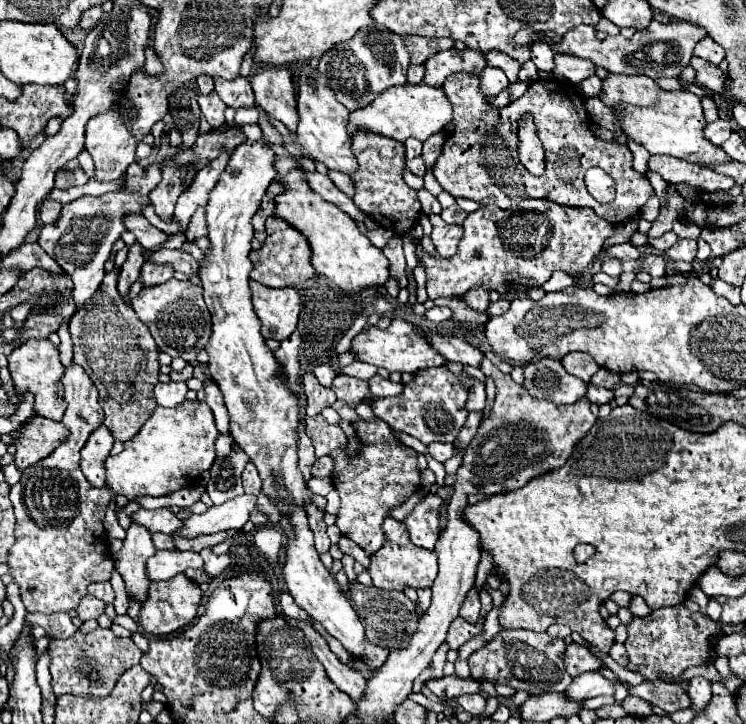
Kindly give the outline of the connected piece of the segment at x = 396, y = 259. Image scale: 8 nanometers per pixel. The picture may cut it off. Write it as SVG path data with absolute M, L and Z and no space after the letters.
M391 237L389 243L383 247L383 253L385 257L389 259L391 263L391 277L399 277L399 285L401 287L407 287L409 281L405 277L405 257L403 257L403 245L401 245L401 239L397 237Z

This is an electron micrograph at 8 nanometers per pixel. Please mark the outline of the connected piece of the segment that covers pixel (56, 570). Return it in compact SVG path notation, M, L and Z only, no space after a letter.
M77 363L65 369L61 383L65 389L63 397L67 403L67 411L61 423L69 429L69 437L49 457L27 467L23 471L21 481L11 487L11 503L15 507L17 523L15 523L15 545L9 549L7 557L9 573L13 575L13 581L19 585L21 601L27 607L27 611L39 611L45 615L77 609L81 597L87 595L87 587L95 581L109 581L111 571L115 567L103 537L105 535L103 519L111 503L111 491L107 487L99 489L93 487L79 469L79 451L87 443L89 435L97 429L97 425L103 423L103 409L97 401L97 389L93 381L89 381L87 373Z

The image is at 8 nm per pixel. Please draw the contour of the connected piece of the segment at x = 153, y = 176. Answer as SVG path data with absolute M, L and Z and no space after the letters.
M153 163L145 171L147 171L145 179L129 177L127 187L121 191L113 191L101 197L83 195L63 205L61 217L53 225L41 227L37 243L51 259L59 263L59 267L65 273L73 277L75 283L73 301L77 303L77 307L81 307L97 291L97 285L101 285L103 281L105 275L103 265L113 251L113 243L125 231L125 227L121 227L121 217L125 217L125 213L143 211L143 207L147 207L149 191L153 189L153 185L157 185L157 177L161 177L161 163Z

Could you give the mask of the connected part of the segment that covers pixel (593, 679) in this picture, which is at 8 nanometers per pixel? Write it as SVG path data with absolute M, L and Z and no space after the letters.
M581 673L581 677L575 677L569 689L565 691L573 701L585 701L589 697L597 695L613 695L615 693L615 683L601 673Z

